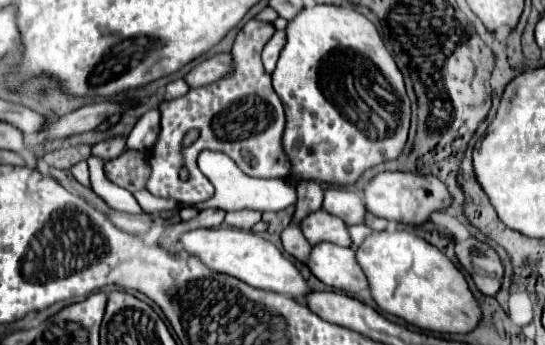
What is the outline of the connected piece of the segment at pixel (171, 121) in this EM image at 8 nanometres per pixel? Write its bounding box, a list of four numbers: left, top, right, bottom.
[146,19,292,203]

